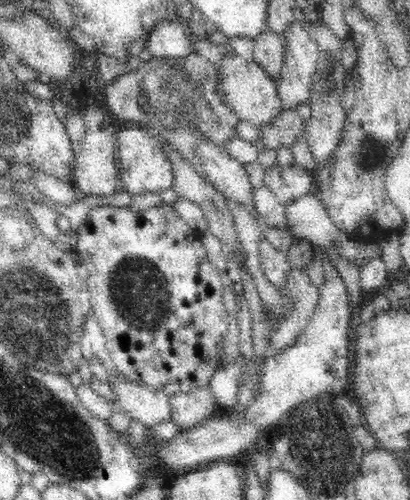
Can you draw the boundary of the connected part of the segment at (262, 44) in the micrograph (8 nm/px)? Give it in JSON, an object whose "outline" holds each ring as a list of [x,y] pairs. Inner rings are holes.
{"outline":[[[268,30],[253,43],[253,60],[268,74],[280,77],[286,55],[286,36],[283,32]]]}

